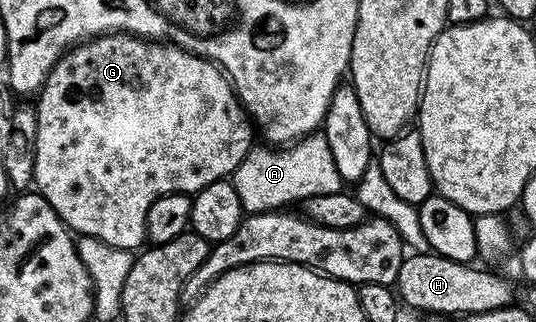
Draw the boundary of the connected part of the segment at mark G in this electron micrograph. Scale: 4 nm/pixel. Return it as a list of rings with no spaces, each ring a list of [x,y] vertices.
[[[103,34],[89,46],[78,46],[58,61],[58,65],[46,75],[46,81],[37,93],[36,111],[38,114],[38,133],[34,143],[34,179],[33,183],[40,189],[40,195],[50,203],[50,207],[65,223],[67,228],[83,236],[94,236],[112,247],[125,250],[138,250],[146,240],[146,211],[161,196],[171,194],[196,194],[201,188],[224,180],[240,166],[245,158],[247,145],[237,144],[230,140],[227,144],[194,144],[205,124],[214,120],[214,132],[222,136],[230,128],[230,108],[238,108],[240,101],[232,87],[231,81],[221,71],[214,70],[210,80],[206,77],[207,61],[201,56],[195,56],[177,44],[169,42],[151,42],[149,39],[133,34]]]

